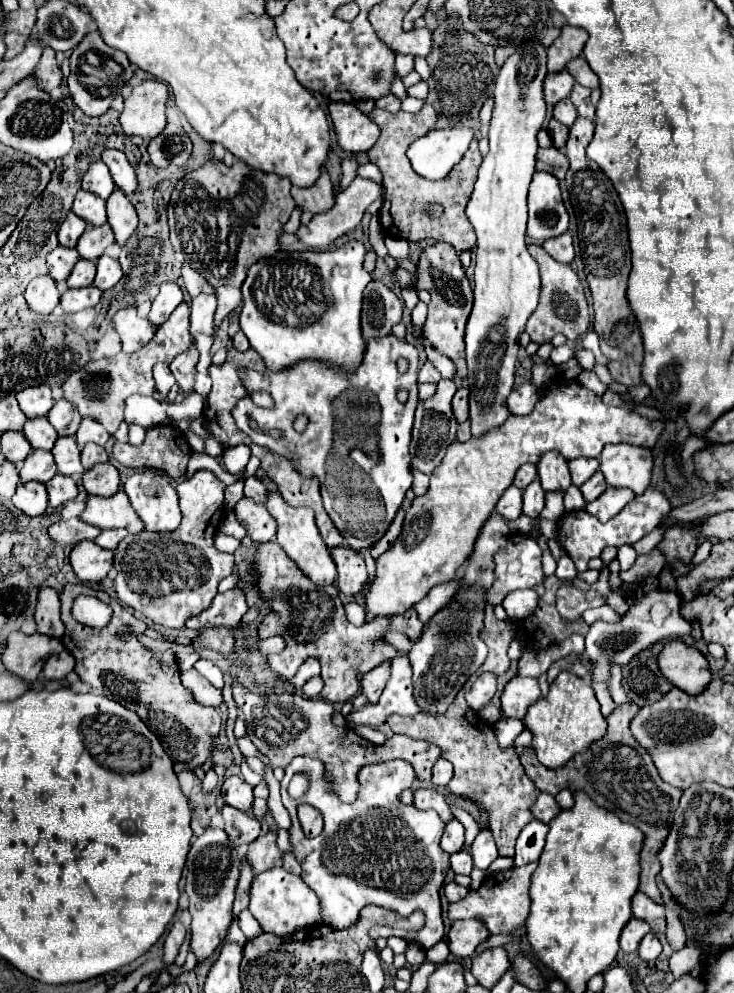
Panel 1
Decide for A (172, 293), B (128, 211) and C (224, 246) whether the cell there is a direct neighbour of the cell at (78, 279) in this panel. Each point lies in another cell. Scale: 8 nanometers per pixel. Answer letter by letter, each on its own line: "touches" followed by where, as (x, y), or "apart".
A: apart
B: apart
C: apart

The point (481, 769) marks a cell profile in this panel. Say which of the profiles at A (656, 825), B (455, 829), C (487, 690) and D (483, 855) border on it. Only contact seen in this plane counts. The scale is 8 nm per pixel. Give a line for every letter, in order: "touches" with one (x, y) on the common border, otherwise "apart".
A: touches (528, 776)
B: apart
C: touches (470, 706)
D: touches (494, 839)

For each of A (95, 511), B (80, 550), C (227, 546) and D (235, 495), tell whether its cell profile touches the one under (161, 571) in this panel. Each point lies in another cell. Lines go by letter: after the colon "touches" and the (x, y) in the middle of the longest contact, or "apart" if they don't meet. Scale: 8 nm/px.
A: touches (136, 532)
B: touches (112, 558)
C: touches (217, 549)
D: touches (223, 498)

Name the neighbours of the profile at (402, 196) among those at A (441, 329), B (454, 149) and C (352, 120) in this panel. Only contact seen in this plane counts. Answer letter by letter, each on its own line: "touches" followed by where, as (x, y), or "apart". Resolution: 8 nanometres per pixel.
A: touches (447, 244)
B: touches (440, 178)
C: touches (379, 131)

